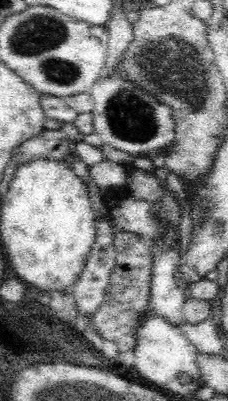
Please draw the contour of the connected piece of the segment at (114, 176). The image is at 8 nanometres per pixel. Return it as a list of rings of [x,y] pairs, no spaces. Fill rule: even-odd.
[[[104,159],[90,168],[92,179],[100,186],[112,191],[114,196],[127,197],[124,190],[127,181],[129,167],[111,160]]]

